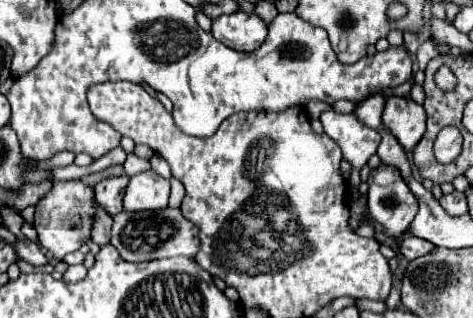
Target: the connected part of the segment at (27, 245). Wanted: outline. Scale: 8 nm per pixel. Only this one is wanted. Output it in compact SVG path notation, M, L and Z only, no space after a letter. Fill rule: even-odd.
M16 240L16 250L18 250L18 258L22 258L34 266L42 266L48 262L46 256L40 252L40 248L30 240Z

